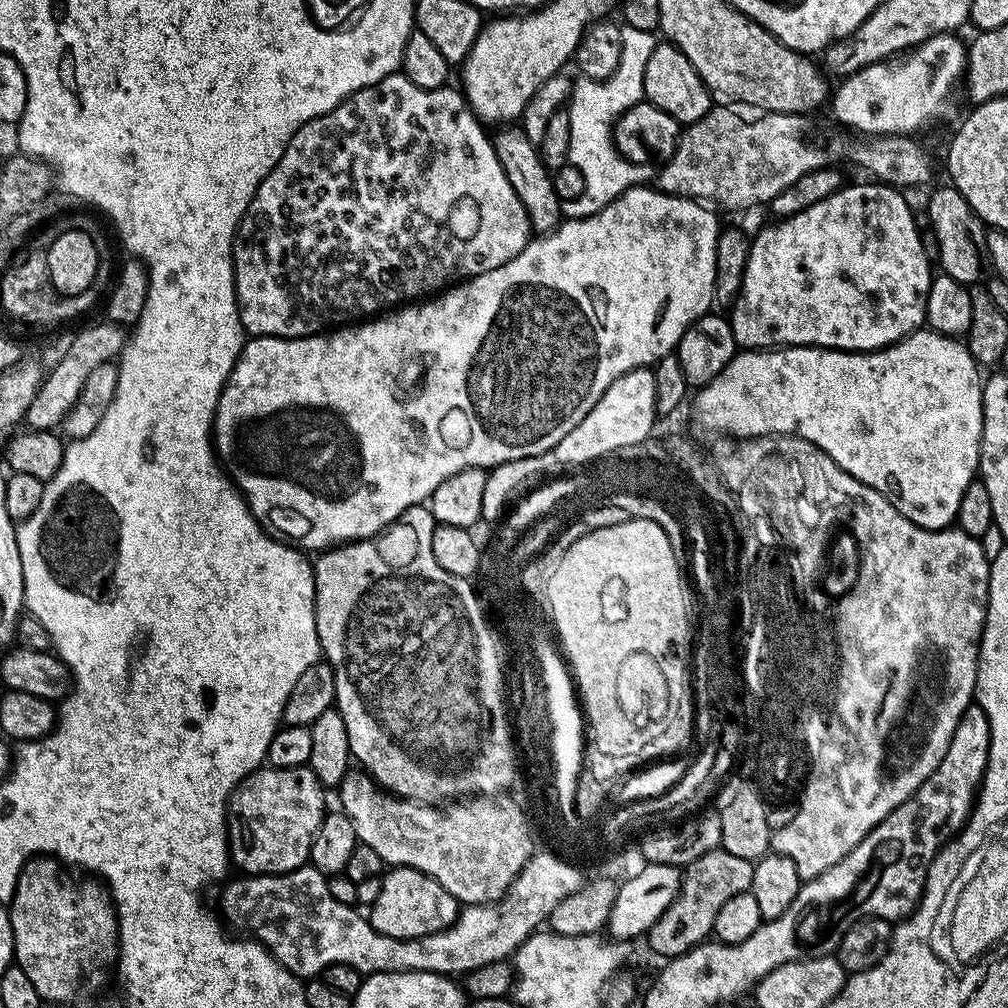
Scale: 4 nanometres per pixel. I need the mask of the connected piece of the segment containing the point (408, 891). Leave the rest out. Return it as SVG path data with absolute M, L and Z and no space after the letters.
M393 867L383 873L382 890L378 890L378 898L370 906L369 912L372 913L367 913L366 919L378 934L409 940L450 927L458 915L458 902L449 892L442 890L434 878L413 868Z

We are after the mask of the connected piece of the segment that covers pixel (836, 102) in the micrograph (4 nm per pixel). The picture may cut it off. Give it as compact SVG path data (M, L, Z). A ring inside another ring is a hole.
M945 34L935 36L926 42L917 44L915 48L889 58L883 64L871 64L861 72L847 77L840 89L833 91L830 96L830 109L832 116L840 124L845 124L845 129L856 134L863 134L868 138L878 136L902 136L916 134L919 128L932 124L948 108L948 99L952 96L956 84L961 83L964 66L966 63L966 44L959 40L959 35Z

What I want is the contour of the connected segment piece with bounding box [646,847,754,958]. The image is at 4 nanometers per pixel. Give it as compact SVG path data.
M715 848L710 854L698 858L693 864L683 869L680 877L680 892L666 906L664 913L654 922L654 926L646 933L646 941L663 958L681 956L705 943L713 935L714 918L718 918L718 910L722 910L726 898L734 898L734 894L749 891L754 882L753 861L746 858L734 858L725 848Z

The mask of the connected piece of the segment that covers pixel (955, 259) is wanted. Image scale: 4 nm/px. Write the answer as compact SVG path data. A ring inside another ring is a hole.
M945 186L945 188L933 187L928 196L928 224L934 241L934 252L940 255L939 271L945 276L954 278L958 282L969 286L979 285L989 279L993 271L990 250L988 249L988 232L983 220L962 198L957 188Z

